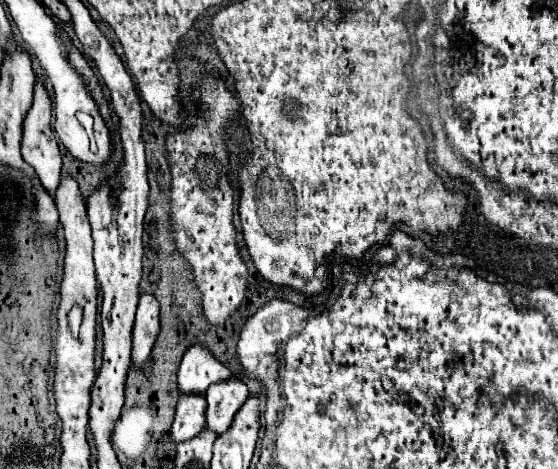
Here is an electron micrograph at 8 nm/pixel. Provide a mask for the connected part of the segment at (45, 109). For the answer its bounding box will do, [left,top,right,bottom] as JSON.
[22,79,62,191]

